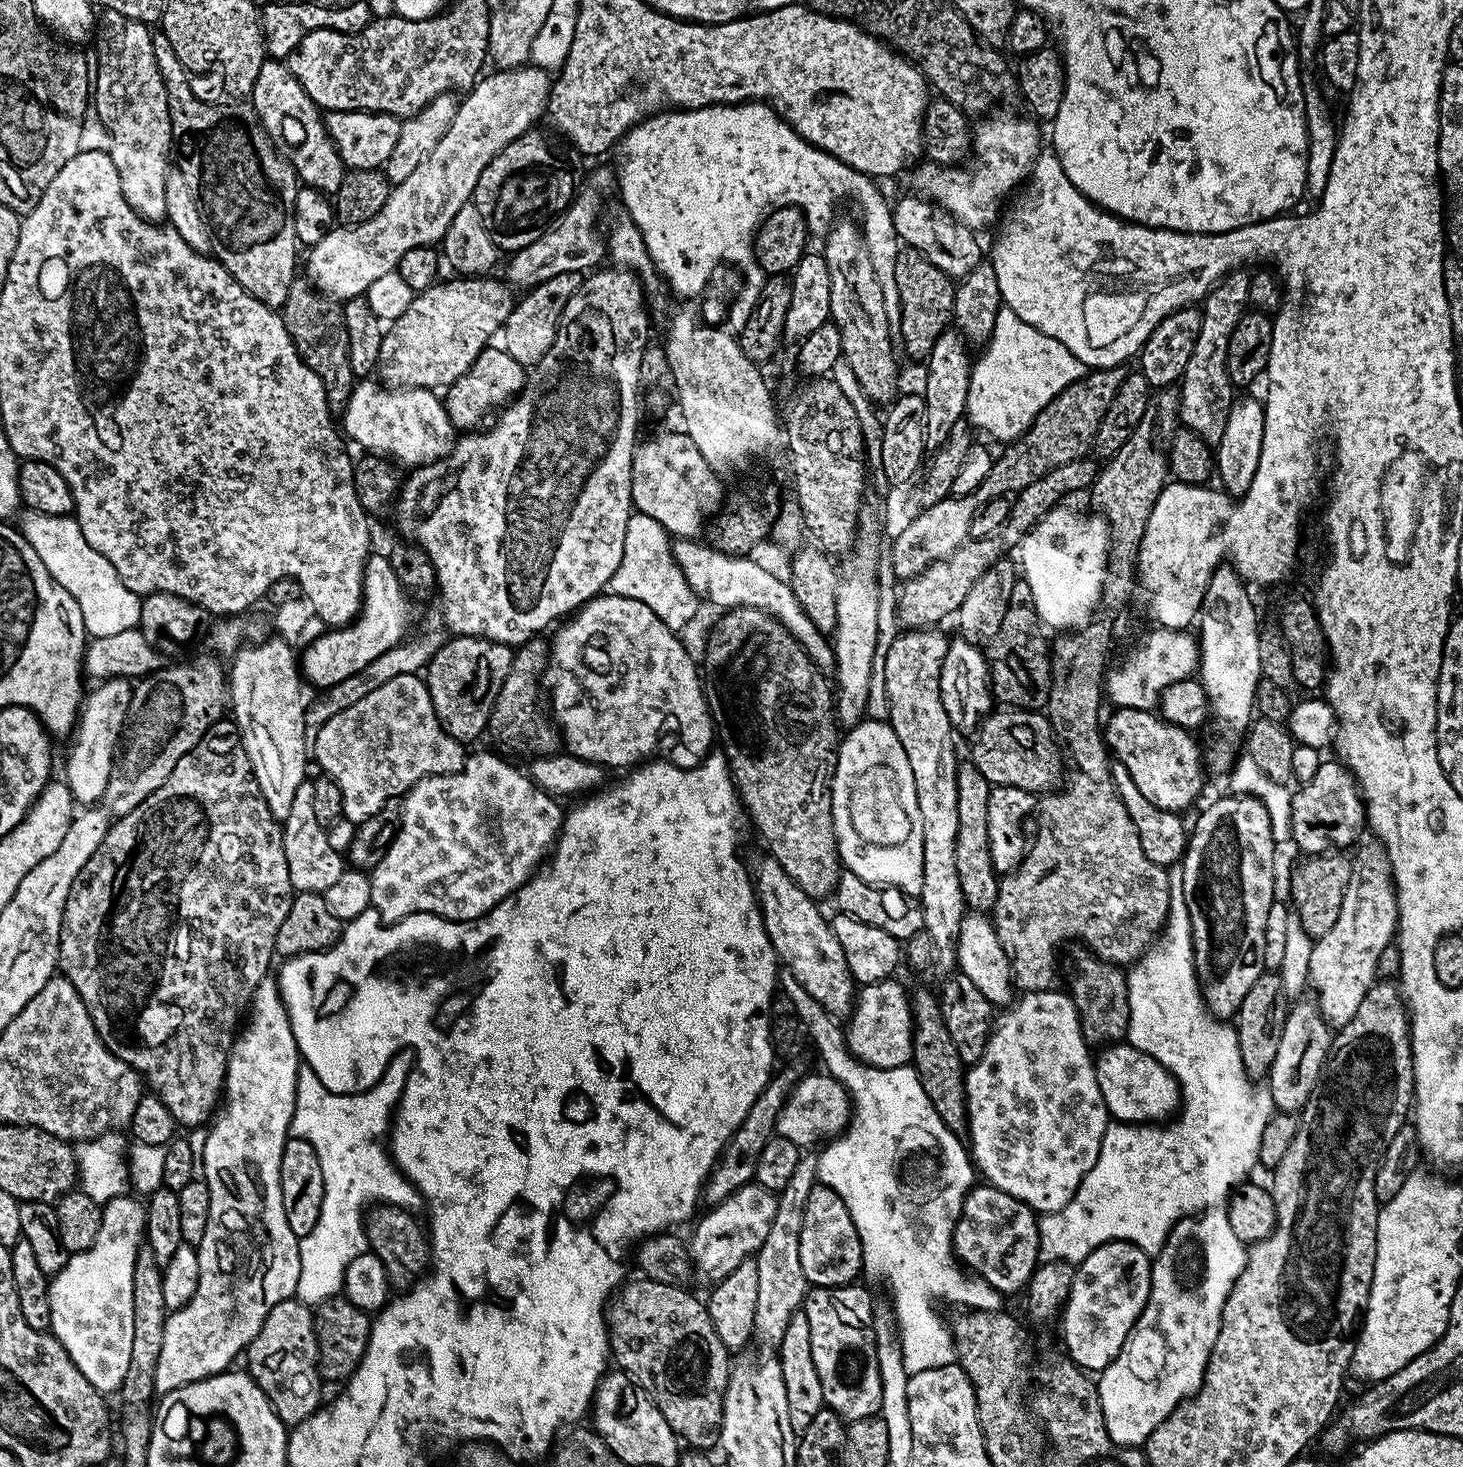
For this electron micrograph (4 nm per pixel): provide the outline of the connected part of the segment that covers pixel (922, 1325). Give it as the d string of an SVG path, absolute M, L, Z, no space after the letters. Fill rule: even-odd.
M781 967L778 972L778 988L786 998L790 998L790 1002L794 1002L794 1010L796 1017L799 1018L801 1025L812 1035L812 1040L816 1043L816 1048L820 1051L820 1056L824 1059L827 1075L833 1076L835 1080L848 1091L850 1097L850 1123L843 1132L839 1133L831 1142L823 1145L824 1153L816 1156L816 1178L823 1187L834 1190L838 1194L838 1198L842 1198L842 1202L846 1206L846 1210L850 1210L850 1218L854 1222L854 1226L858 1230L858 1238L860 1245L864 1251L863 1267L866 1272L872 1276L881 1276L888 1283L888 1292L892 1295L890 1299L890 1307L893 1316L896 1317L896 1331L900 1338L900 1350L902 1352L902 1362L906 1366L909 1374L913 1372L921 1372L922 1370L934 1370L935 1367L946 1366L956 1360L956 1345L952 1342L952 1333L947 1323L940 1321L940 1316L936 1313L936 1308L932 1305L932 1300L953 1300L956 1304L964 1304L965 1309L979 1310L981 1312L991 1312L997 1307L996 1304L1002 1300L1001 1293L993 1292L989 1284L979 1278L973 1278L966 1274L965 1269L958 1263L952 1251L952 1239L954 1238L954 1230L958 1218L962 1214L962 1206L968 1193L974 1187L972 1181L972 1172L974 1176L974 1161L970 1155L969 1149L966 1147L965 1141L955 1136L953 1129L938 1114L938 1110L934 1110L934 1106L930 1102L930 1098L926 1094L926 1090L922 1090L922 1082L918 1078L915 1067L905 1066L902 1068L870 1068L852 1055L846 1043L846 1032L843 1027L840 1028L837 1021L828 1013L823 1006L814 998L810 998L810 994L806 994L806 990L802 986L802 982L798 982L798 978L794 978L794 974L790 969Z

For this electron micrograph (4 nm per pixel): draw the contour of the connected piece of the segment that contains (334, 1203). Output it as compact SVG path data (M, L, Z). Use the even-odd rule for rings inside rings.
M401 1050L392 1057L386 1066L382 1078L373 1088L365 1092L352 1092L349 1096L326 1090L314 1074L314 1070L307 1066L301 1067L296 1083L296 1101L294 1102L294 1118L292 1119L291 1135L297 1140L310 1142L314 1146L314 1154L318 1154L318 1162L322 1165L322 1210L318 1214L318 1222L314 1222L314 1230L310 1234L299 1237L300 1241L300 1269L298 1270L298 1286L295 1299L303 1304L315 1306L326 1302L332 1296L341 1295L344 1287L344 1271L358 1254L369 1251L368 1239L364 1233L364 1218L366 1210L377 1204L393 1204L399 1208L416 1214L425 1207L424 1197L420 1191L405 1178L386 1141L390 1136L390 1125L394 1119L400 1096L408 1081L410 1071L410 1056Z

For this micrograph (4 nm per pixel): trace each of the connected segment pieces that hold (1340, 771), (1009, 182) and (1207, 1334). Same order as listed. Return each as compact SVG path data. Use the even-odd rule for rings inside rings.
M1332 760L1325 764L1324 761L1317 763L1310 782L1297 787L1297 792L1292 796L1292 805L1288 808L1292 840L1304 854L1324 854L1329 850L1348 850L1344 849L1348 847L1351 849L1361 839L1359 836L1366 832L1364 798L1356 786L1356 779L1343 764Z
M999 112L985 115L981 119L985 120L977 127L975 125L972 153L963 166L920 162L911 169L911 191L915 195L923 196L940 208L945 208L952 217L973 230L981 230L987 224L995 225L1001 219L1006 201L1027 179L1033 162L1042 151L1041 125L1035 119L1027 115L1015 116L1012 112Z
M1223 1207L1210 1208L1194 1216L1188 1216L1179 1220L1170 1230L1170 1234L1164 1243L1164 1249L1152 1260L1152 1285L1150 1286L1150 1298L1142 1310L1142 1314L1136 1319L1138 1326L1146 1326L1146 1320L1162 1320L1166 1318L1166 1336L1170 1342L1174 1342L1172 1350L1184 1350L1174 1352L1162 1374L1154 1382L1138 1382L1136 1376L1130 1372L1130 1354L1126 1356L1126 1345L1116 1355L1115 1360L1104 1367L1104 1371L1098 1376L1098 1391L1100 1405L1104 1415L1104 1425L1115 1444L1122 1444L1126 1448L1135 1448L1143 1445L1148 1435L1168 1417L1183 1400L1193 1396L1200 1388L1204 1380L1204 1371L1208 1365L1208 1359L1212 1353L1214 1342L1218 1338L1222 1310L1226 1306L1226 1298L1248 1261L1246 1245L1243 1244L1234 1230L1230 1230L1227 1211ZM1178 1340L1184 1340L1184 1346L1178 1348Z

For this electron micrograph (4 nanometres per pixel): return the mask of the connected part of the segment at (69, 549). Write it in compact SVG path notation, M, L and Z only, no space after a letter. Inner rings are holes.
M25 511L18 520L18 527L24 533L26 542L38 550L38 558L50 570L53 578L63 586L78 602L78 610L82 610L82 622L85 633L89 637L105 636L106 634L122 634L122 630L137 627L140 622L141 597L130 590L118 578L118 570L110 566L98 550L94 550L86 542L80 524L75 515L51 516L41 512Z

